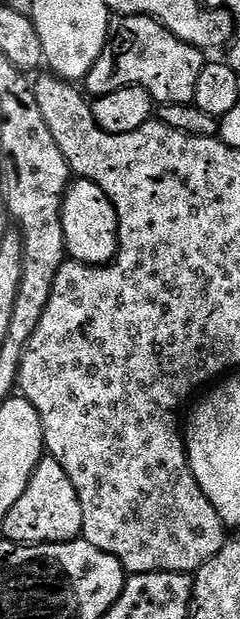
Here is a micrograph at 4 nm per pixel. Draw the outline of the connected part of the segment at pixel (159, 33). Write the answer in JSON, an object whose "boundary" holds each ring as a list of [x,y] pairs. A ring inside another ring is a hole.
{"boundary":[[[114,16],[100,58],[86,75],[84,88],[91,97],[112,94],[124,86],[140,86],[150,92],[155,105],[193,104],[200,70],[208,62],[203,49],[178,40],[150,16]]]}

